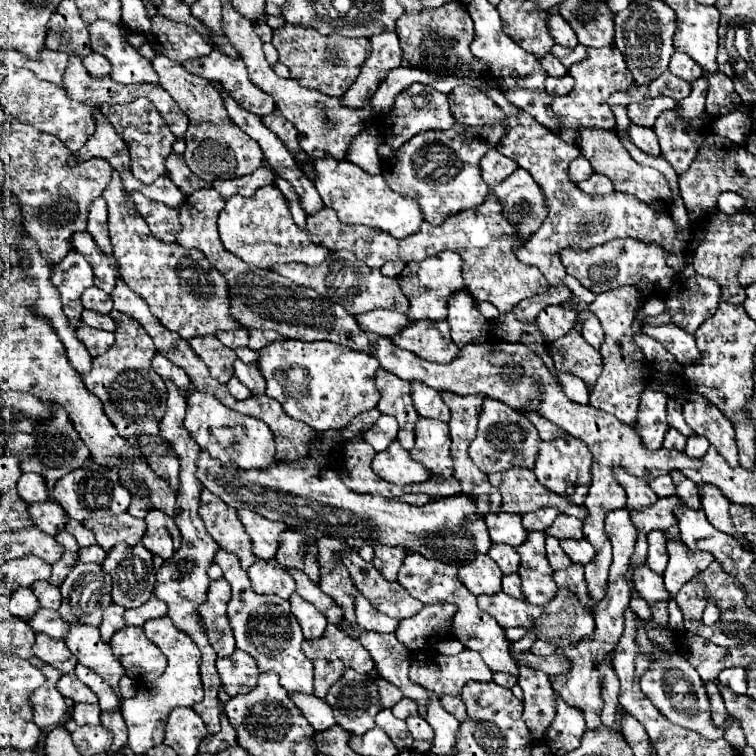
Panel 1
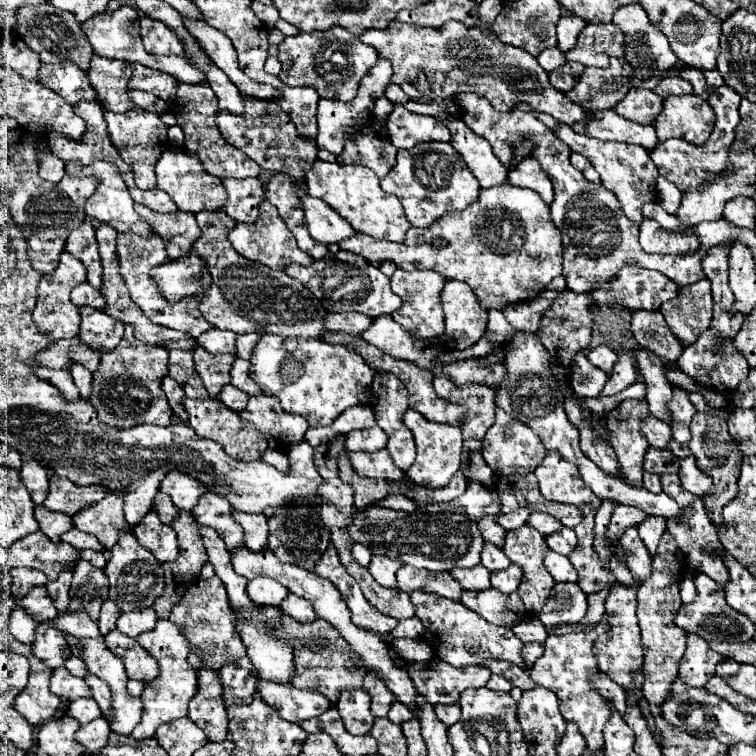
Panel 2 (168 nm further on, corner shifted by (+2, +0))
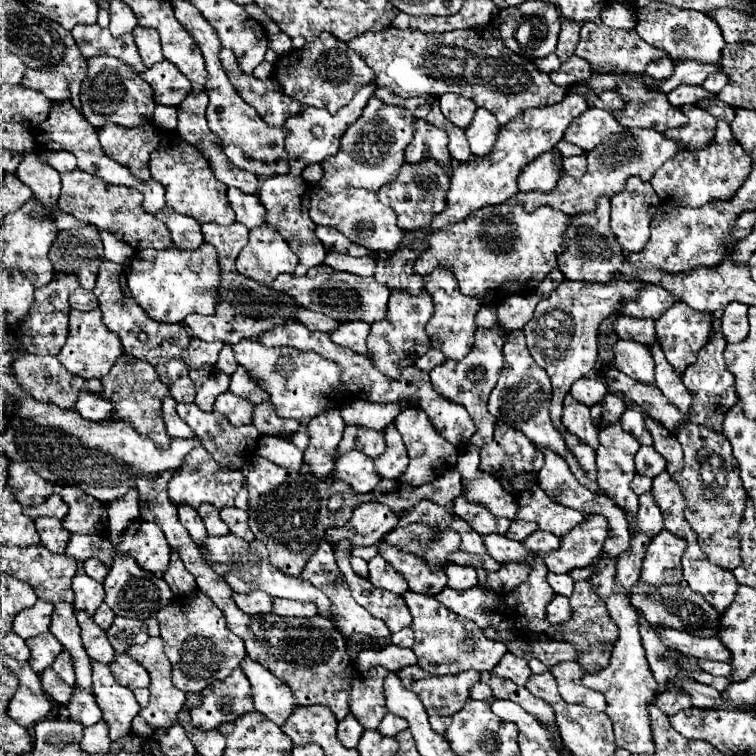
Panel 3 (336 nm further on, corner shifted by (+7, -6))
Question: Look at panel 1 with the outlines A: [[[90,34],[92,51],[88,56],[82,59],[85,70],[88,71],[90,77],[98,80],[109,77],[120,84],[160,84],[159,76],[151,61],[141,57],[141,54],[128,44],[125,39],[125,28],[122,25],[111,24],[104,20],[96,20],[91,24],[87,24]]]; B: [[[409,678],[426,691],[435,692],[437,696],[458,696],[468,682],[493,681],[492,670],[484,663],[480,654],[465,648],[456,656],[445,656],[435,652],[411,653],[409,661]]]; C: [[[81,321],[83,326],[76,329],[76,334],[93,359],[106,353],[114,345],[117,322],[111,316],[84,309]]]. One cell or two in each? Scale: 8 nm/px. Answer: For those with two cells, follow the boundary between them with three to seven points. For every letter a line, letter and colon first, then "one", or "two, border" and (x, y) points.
A: two, border (93, 51), (101, 53), (109, 62), (111, 68), (109, 76)
B: one
C: two, border (83, 325), (99, 328), (114, 333)

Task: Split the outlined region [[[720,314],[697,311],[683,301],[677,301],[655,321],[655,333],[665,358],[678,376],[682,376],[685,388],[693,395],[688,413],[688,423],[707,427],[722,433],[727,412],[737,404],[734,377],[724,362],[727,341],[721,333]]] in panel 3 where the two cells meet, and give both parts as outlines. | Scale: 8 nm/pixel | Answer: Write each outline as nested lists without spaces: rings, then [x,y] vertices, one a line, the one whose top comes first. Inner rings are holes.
[[[677,301],[668,308],[659,320],[655,321],[655,333],[665,358],[673,366],[678,376],[682,376],[685,370],[697,360],[698,353],[709,343],[712,335],[713,314],[706,311],[697,311],[690,308],[683,301]]]
[[[713,314],[712,335],[709,343],[698,353],[697,360],[682,374],[685,388],[693,395],[688,413],[688,423],[697,424],[697,427],[707,427],[711,431],[722,433],[723,422],[727,412],[737,404],[734,377],[724,362],[724,351],[727,341],[721,333],[720,314]]]

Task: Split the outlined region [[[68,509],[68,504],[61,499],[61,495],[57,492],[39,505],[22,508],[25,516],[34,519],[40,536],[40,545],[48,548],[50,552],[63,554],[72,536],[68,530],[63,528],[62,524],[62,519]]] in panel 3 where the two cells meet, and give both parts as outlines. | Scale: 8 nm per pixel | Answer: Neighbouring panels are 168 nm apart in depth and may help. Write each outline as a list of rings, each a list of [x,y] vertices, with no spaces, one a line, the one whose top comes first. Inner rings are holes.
[[[54,493],[48,500],[39,505],[27,506],[22,508],[22,512],[29,519],[37,519],[39,517],[55,517],[62,520],[69,509],[68,504],[61,499],[59,493]]]
[[[39,517],[34,519],[34,523],[40,536],[40,545],[48,548],[50,552],[63,554],[72,535],[63,528],[62,520],[55,517]]]

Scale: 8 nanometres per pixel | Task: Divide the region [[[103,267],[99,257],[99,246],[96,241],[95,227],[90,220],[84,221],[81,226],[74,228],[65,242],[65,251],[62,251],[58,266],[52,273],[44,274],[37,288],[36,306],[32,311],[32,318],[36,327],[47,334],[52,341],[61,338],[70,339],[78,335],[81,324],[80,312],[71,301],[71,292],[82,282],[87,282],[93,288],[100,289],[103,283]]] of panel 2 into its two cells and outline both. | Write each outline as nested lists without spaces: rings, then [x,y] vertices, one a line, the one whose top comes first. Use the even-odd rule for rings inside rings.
[[[90,220],[74,228],[65,242],[65,251],[81,260],[87,270],[87,281],[93,288],[100,289],[103,283],[103,267],[99,257],[95,227]]]
[[[62,251],[58,266],[52,273],[44,274],[37,288],[36,306],[32,311],[32,318],[36,327],[47,334],[52,341],[61,338],[70,339],[78,335],[81,324],[80,312],[71,301],[71,292],[82,282],[87,282],[87,270],[81,260],[67,251]]]

